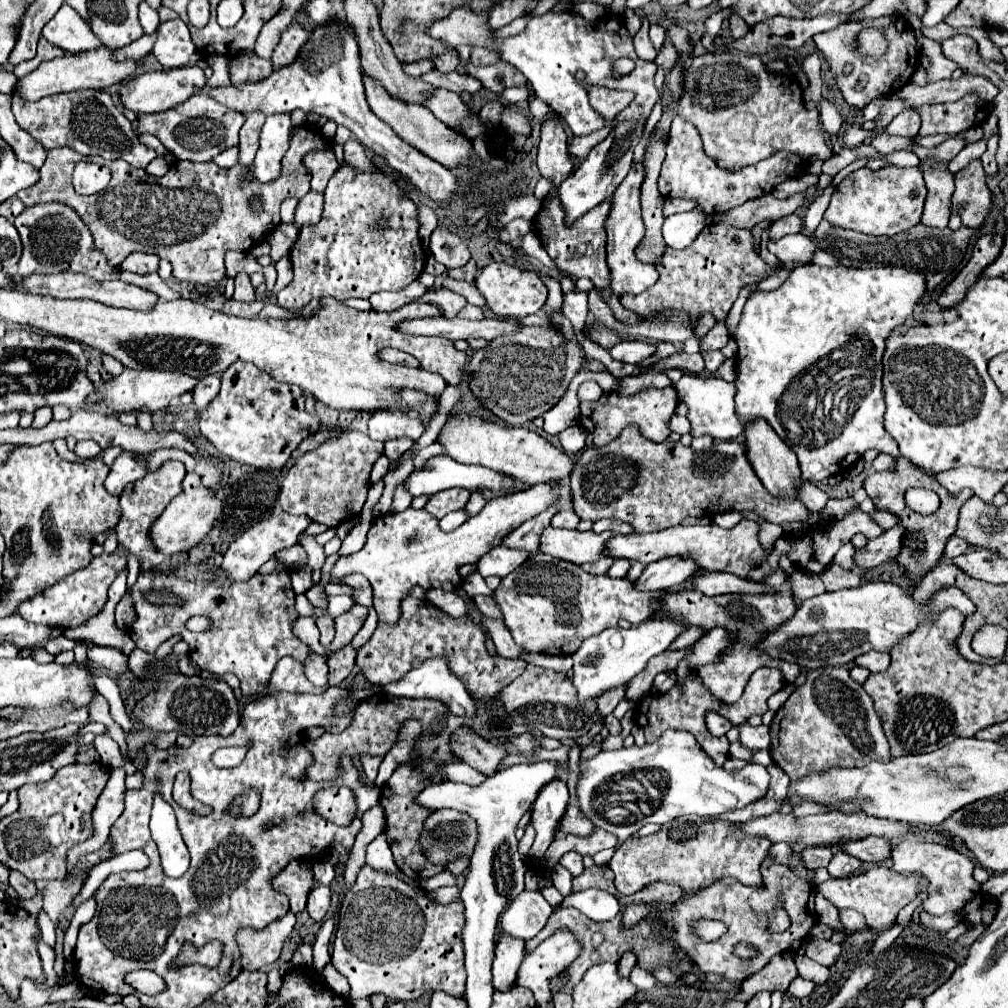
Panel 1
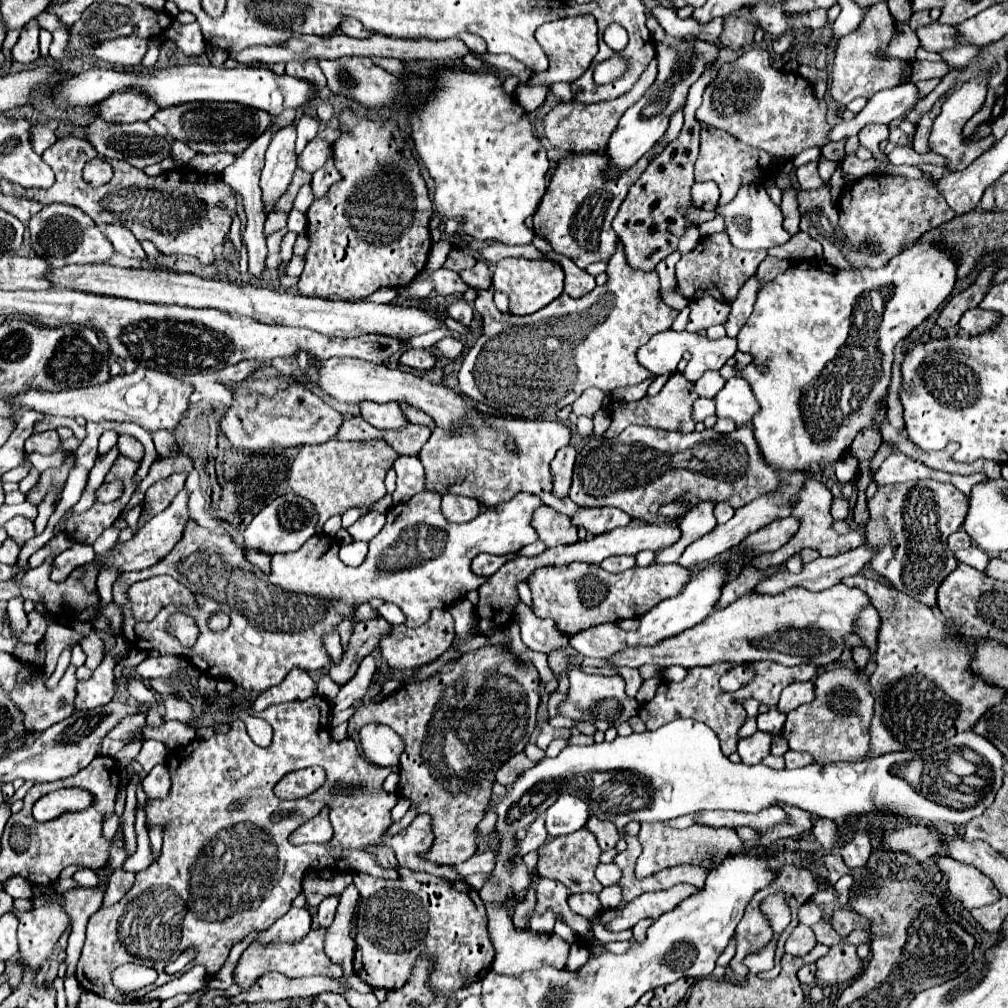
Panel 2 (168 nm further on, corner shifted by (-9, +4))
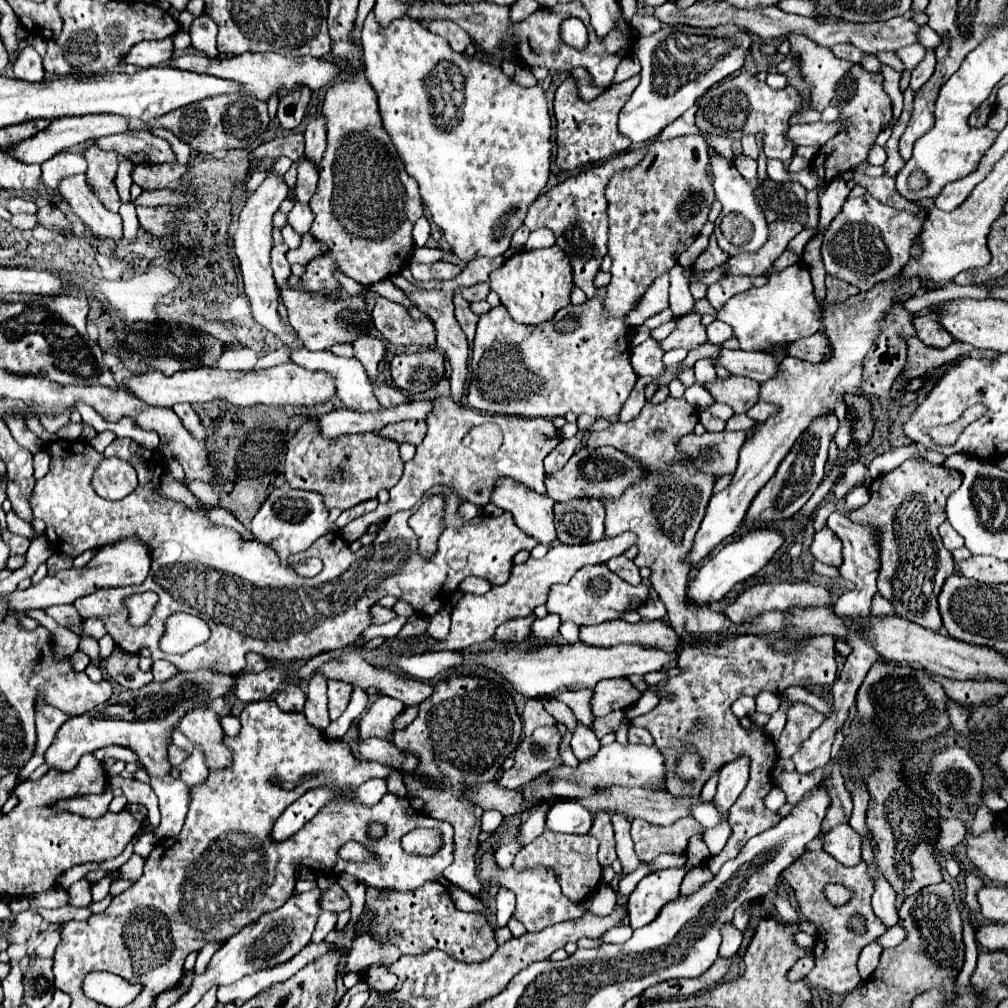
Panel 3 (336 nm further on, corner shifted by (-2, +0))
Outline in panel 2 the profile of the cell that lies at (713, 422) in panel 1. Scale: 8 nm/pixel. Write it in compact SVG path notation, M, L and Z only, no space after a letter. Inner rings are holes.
M728 379L726 387L716 395L718 417L732 417L738 425L746 425L756 411L760 411L760 403L744 379Z

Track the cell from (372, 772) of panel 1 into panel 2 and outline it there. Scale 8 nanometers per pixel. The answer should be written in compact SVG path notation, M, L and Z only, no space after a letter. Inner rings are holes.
M368 723L360 729L360 743L364 755L374 765L398 765L404 751L404 741L382 723Z

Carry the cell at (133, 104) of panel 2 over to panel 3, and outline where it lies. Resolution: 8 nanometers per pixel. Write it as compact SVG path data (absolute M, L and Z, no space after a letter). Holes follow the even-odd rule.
M109 113L85 115L85 117L69 117L69 119L53 119L51 125L45 131L41 131L41 135L35 135L33 139L27 139L25 143L21 143L21 147L17 147L17 151L7 151L7 153L13 155L15 159L21 159L23 163L43 163L43 161L51 159L55 153L69 149L71 145L77 145L77 143L87 141L87 139L103 137L103 135L123 133L127 129L129 129L129 119L127 117L109 115Z

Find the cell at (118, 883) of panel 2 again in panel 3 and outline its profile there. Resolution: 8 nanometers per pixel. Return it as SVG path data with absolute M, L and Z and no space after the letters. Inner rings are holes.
M131 855L131 859L119 867L119 879L127 879L127 881L137 881L141 877L141 871L143 871L143 857L139 855Z

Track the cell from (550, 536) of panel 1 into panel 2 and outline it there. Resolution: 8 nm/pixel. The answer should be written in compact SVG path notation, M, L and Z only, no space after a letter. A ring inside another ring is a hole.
M540 505L534 511L532 517L532 527L536 529L540 541L546 543L546 547L556 547L556 545L570 545L576 543L576 527L570 523L566 515L560 515L548 505Z

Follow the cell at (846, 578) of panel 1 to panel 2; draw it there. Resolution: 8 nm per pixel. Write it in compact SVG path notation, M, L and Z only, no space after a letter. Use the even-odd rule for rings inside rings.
M852 575L842 581L848 587L862 589L866 595L870 595L874 607L878 609L882 617L880 633L878 633L878 651L876 651L876 667L870 675L870 687L874 695L874 717L870 727L870 751L864 759L894 753L894 751L918 751L936 743L942 743L950 737L954 737L960 731L968 731L974 727L974 723L992 707L998 705L1006 691L1000 687L992 687L980 677L972 675L970 671L970 659L972 651L968 651L968 645L960 641L958 631L946 627L946 621L936 615L934 609L922 605L920 601L886 587L878 581L866 579L862 575Z

